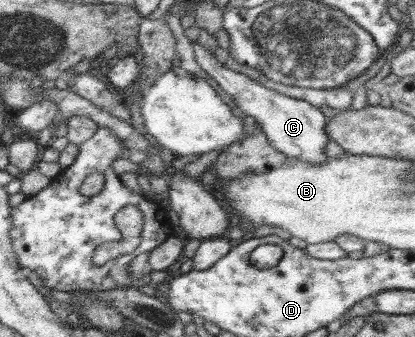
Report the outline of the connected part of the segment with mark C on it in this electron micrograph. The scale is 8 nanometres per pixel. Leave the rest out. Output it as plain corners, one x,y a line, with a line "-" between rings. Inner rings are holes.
192,44
192,46
195,60
200,67
216,80
223,93
230,95
238,109
242,110
245,115
250,115
262,127
262,133
268,137
270,145
276,151
314,164
320,164
328,158
326,157
326,144
329,140
326,132
328,119
320,108
313,107
302,99
294,99
268,89
250,76
236,72
232,68
226,68
220,64
212,52
206,51
202,45

